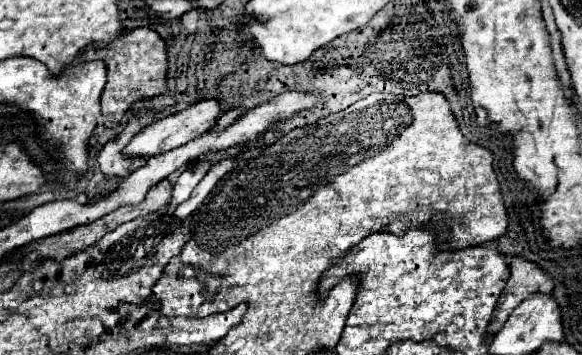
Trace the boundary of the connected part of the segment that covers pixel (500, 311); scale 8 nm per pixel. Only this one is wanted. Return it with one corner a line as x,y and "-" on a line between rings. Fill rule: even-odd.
511,256
509,268
511,268
511,278
507,280
507,286
501,292
501,298
495,306
491,324
487,328
489,334
499,332
499,328
507,322
513,308
521,304
529,294
535,294
535,292
549,294
553,290
551,274
547,274
547,270
543,270
535,262
529,262
523,256

